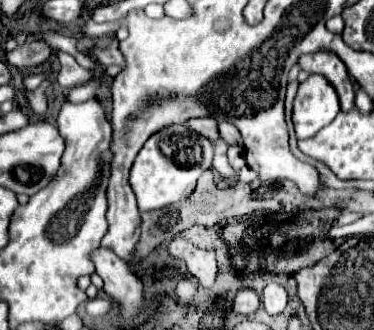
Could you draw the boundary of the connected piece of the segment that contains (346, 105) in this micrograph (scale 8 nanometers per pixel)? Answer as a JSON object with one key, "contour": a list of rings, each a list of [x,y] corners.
{"contour":[[[314,52],[298,58],[298,66],[308,74],[322,74],[338,92],[342,112],[350,112],[354,108],[354,84],[346,72],[344,62],[330,52]]]}

